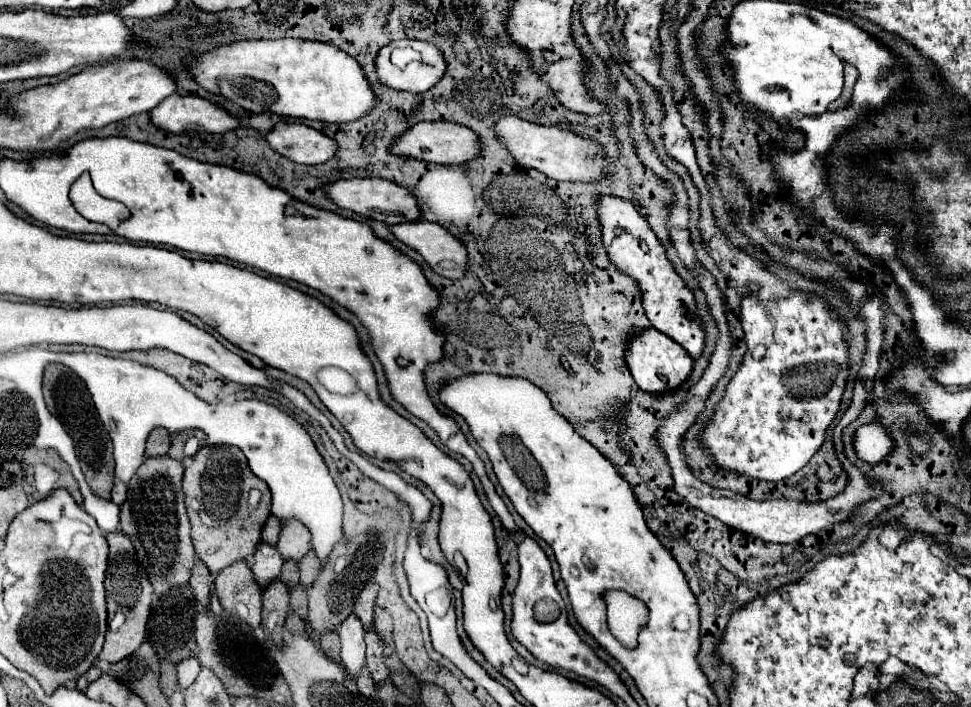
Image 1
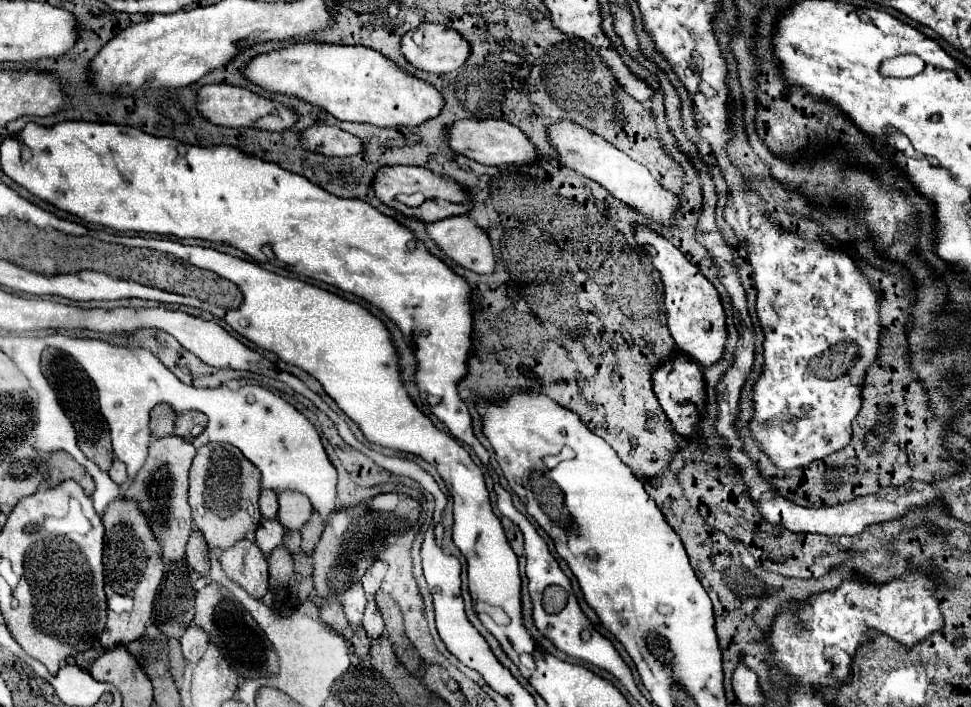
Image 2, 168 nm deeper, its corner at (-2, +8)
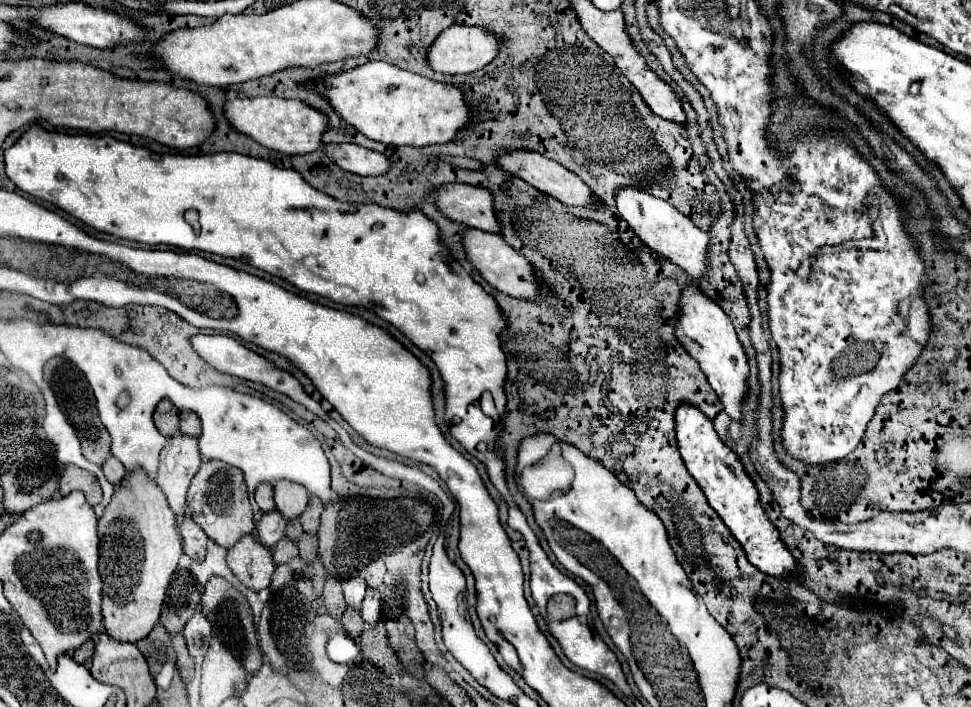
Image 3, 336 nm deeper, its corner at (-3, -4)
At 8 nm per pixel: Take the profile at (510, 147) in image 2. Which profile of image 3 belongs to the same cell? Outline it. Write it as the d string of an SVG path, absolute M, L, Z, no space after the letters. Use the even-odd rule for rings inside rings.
M509 151L509 153L501 153L499 155L499 163L503 169L507 169L509 173L521 177L523 181L527 181L529 185L533 185L535 189L539 189L541 193L561 201L567 207L603 207L601 199L593 195L593 191L571 171L567 171L565 167L561 167L559 163L539 155L539 153L531 153L531 151Z

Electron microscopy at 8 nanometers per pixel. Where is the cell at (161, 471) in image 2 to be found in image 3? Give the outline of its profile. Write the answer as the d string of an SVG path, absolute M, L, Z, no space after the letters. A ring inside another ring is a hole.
M177 433L169 437L167 445L161 451L161 465L155 477L155 483L163 489L169 505L177 517L185 513L185 495L191 479L199 471L201 455L197 439Z

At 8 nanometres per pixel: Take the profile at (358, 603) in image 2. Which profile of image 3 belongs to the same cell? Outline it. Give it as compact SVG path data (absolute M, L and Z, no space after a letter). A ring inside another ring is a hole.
M353 575L343 583L343 591L345 591L345 601L349 607L353 609L361 609L361 601L367 593L367 585L365 579L361 575Z

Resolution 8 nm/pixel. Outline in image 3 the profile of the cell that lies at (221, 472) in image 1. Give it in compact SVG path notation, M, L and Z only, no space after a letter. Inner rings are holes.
M207 461L201 465L187 491L187 509L193 521L199 523L201 529L207 533L207 537L227 549L233 547L243 535L251 533L255 527L243 473L223 461Z

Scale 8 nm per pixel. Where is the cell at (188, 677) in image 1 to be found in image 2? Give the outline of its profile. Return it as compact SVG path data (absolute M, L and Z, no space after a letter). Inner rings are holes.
M190 625L188 631L184 633L184 637L180 639L180 643L182 643L184 659L188 663L198 663L200 657L204 655L204 651L206 651L206 647L208 647L208 637L196 625Z

